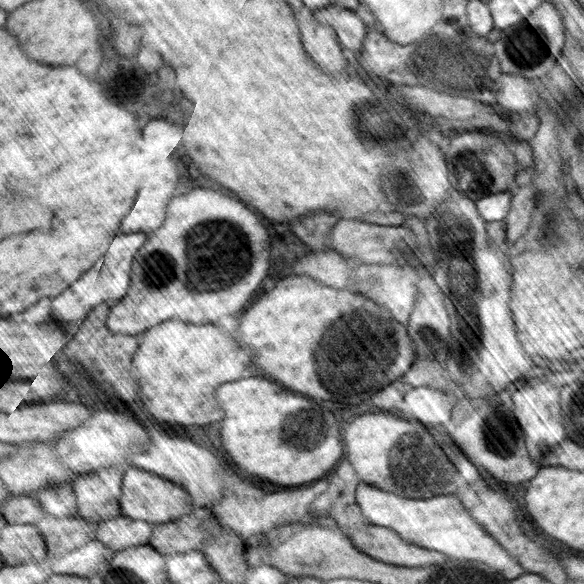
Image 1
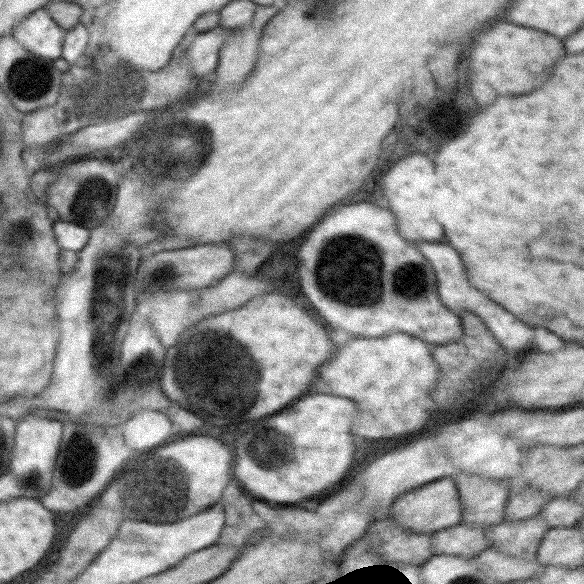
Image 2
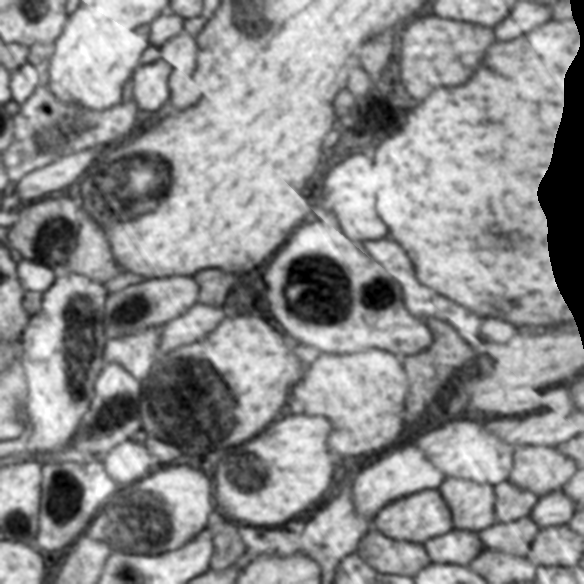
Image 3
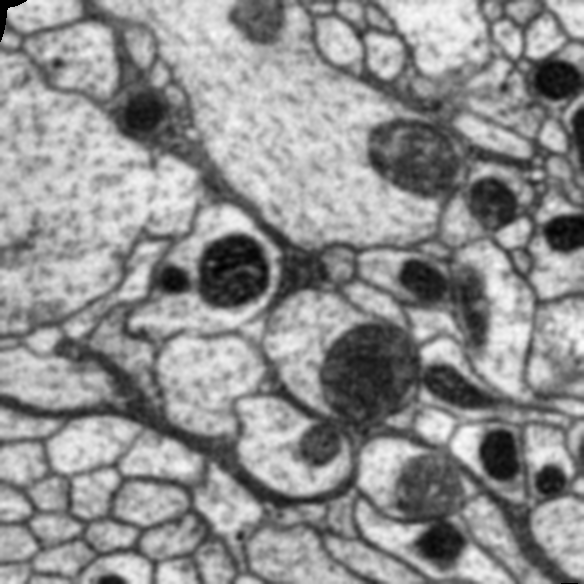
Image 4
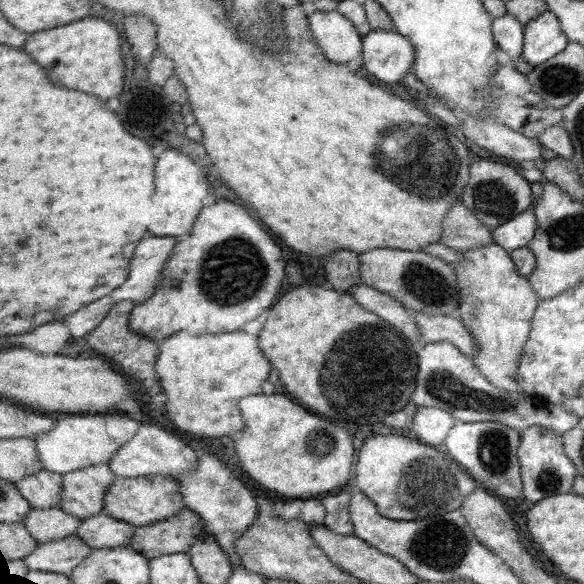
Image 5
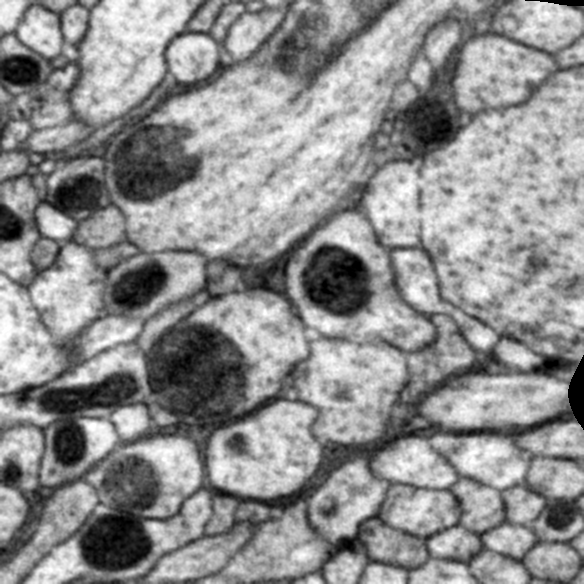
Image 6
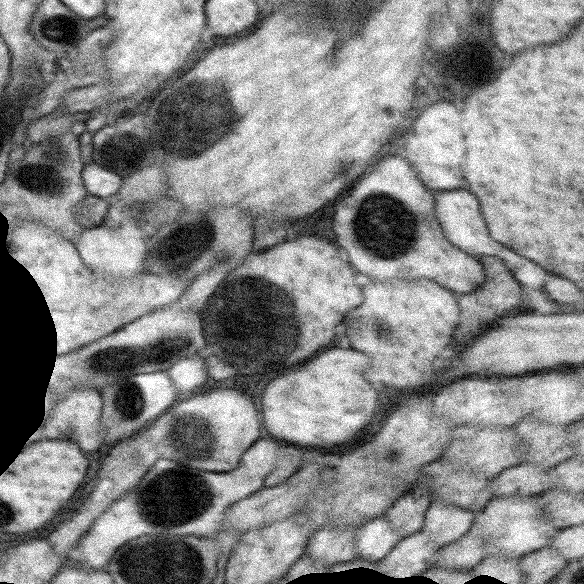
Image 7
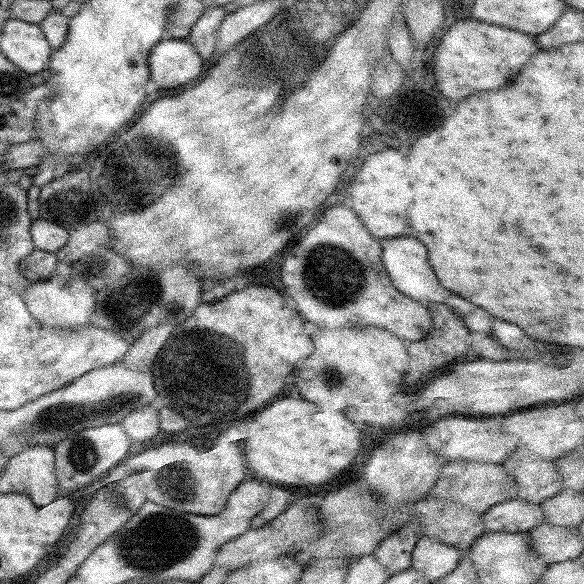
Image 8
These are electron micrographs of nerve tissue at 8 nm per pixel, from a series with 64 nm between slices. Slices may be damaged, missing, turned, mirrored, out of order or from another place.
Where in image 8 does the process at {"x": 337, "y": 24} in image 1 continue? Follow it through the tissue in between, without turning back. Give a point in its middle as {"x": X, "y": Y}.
{"x": 172, "y": 63}

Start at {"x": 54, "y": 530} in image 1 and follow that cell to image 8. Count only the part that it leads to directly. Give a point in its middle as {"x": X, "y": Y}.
{"x": 568, "y": 508}

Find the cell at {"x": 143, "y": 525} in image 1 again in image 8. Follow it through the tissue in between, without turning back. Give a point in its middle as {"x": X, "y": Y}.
{"x": 513, "y": 515}

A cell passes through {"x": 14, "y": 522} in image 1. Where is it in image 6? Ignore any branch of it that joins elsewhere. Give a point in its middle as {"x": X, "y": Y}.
{"x": 560, "y": 520}

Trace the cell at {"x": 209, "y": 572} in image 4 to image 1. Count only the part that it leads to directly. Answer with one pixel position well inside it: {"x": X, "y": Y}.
{"x": 228, "y": 555}

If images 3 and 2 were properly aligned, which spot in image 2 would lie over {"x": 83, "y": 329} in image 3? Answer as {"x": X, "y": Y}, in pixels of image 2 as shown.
{"x": 113, "y": 291}

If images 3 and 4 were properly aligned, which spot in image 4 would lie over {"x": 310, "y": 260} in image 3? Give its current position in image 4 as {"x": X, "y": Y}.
{"x": 238, "y": 240}

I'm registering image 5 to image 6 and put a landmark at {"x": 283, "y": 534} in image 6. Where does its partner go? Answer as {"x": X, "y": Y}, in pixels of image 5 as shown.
{"x": 271, "y": 528}

